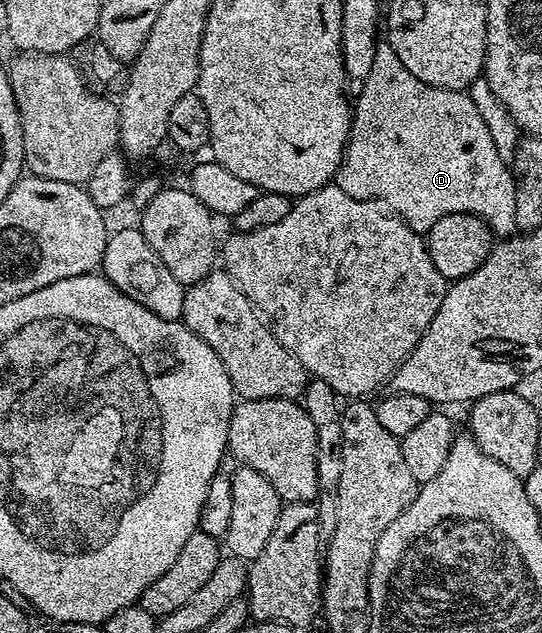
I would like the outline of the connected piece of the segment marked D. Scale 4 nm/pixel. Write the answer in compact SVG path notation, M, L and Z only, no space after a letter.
M386 40L380 41L377 56L373 59L373 68L369 72L369 80L365 80L361 92L354 99L351 135L347 137L347 151L343 153L343 162L339 165L339 172L335 175L333 182L334 185L341 188L341 192L345 192L357 200L382 202L383 205L395 211L406 226L413 228L413 232L418 234L426 235L427 230L433 228L433 224L437 224L437 220L441 220L441 216L449 216L453 212L477 216L491 229L491 233L496 239L506 240L516 233L515 177L511 175L510 165L501 162L496 145L493 144L493 139L489 136L489 131L485 128L485 123L481 120L481 115L477 112L476 105L473 104L469 94L462 90L433 88L429 84L417 80L417 76L413 76L413 72L409 72L409 68L405 68L405 64L401 64L401 60L397 60L397 52L393 52L393 48Z

